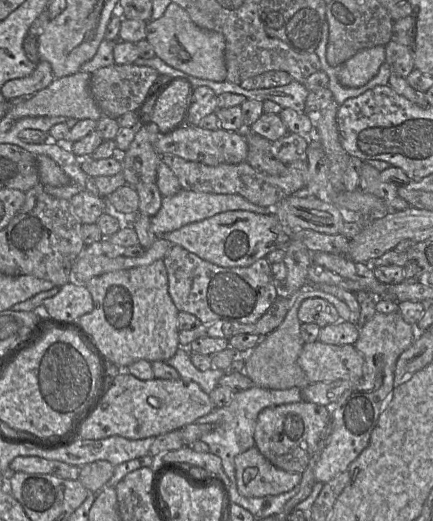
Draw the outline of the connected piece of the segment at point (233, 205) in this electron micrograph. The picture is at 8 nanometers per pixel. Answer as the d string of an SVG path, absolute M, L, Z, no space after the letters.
M182 189L173 196L163 196L161 207L158 213L150 218L150 227L157 237L179 229L180 227L201 221L226 211L251 211L258 214L275 214L275 207L262 207L255 205L237 194L213 194L205 192L196 192Z

